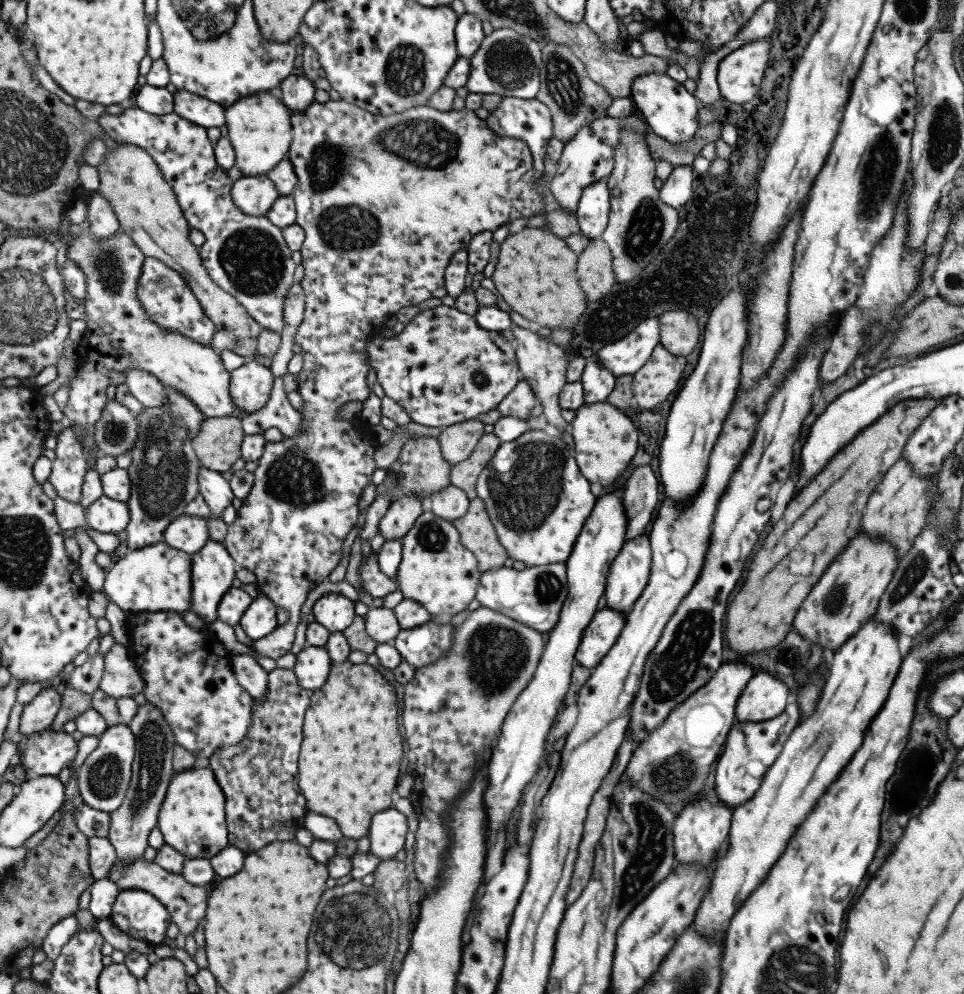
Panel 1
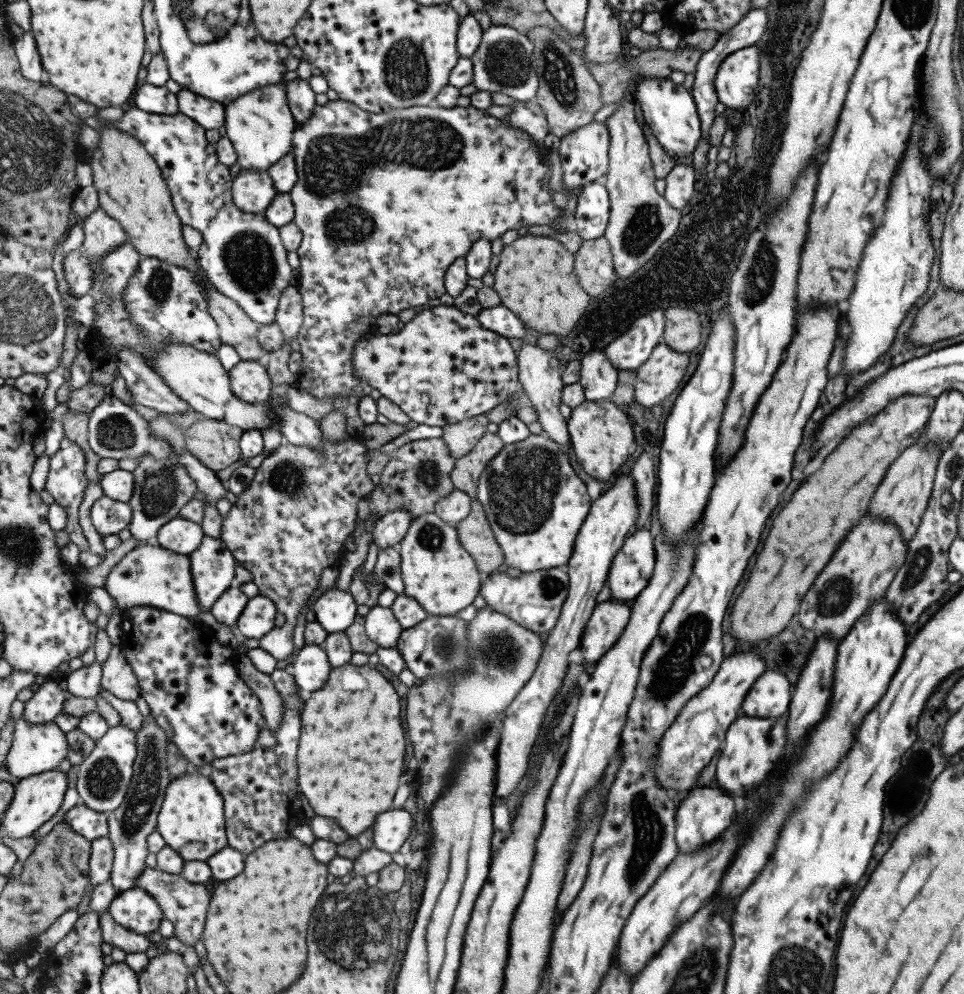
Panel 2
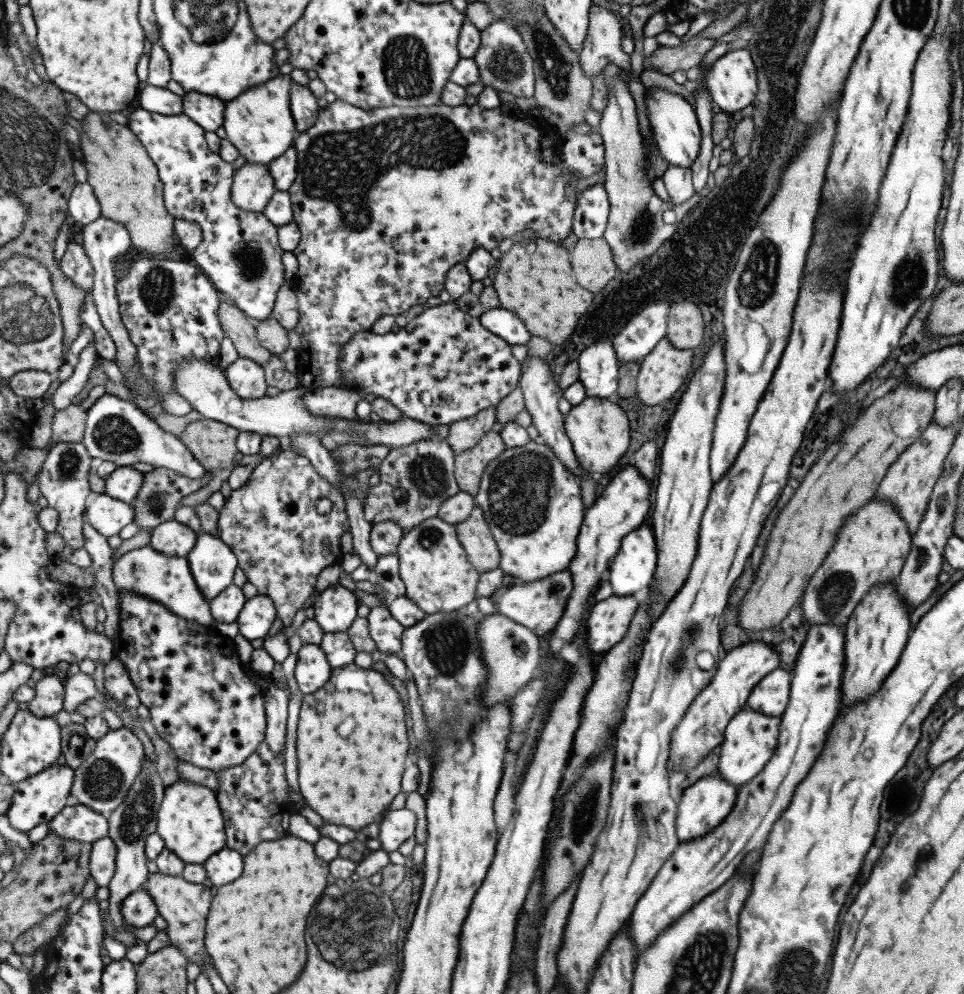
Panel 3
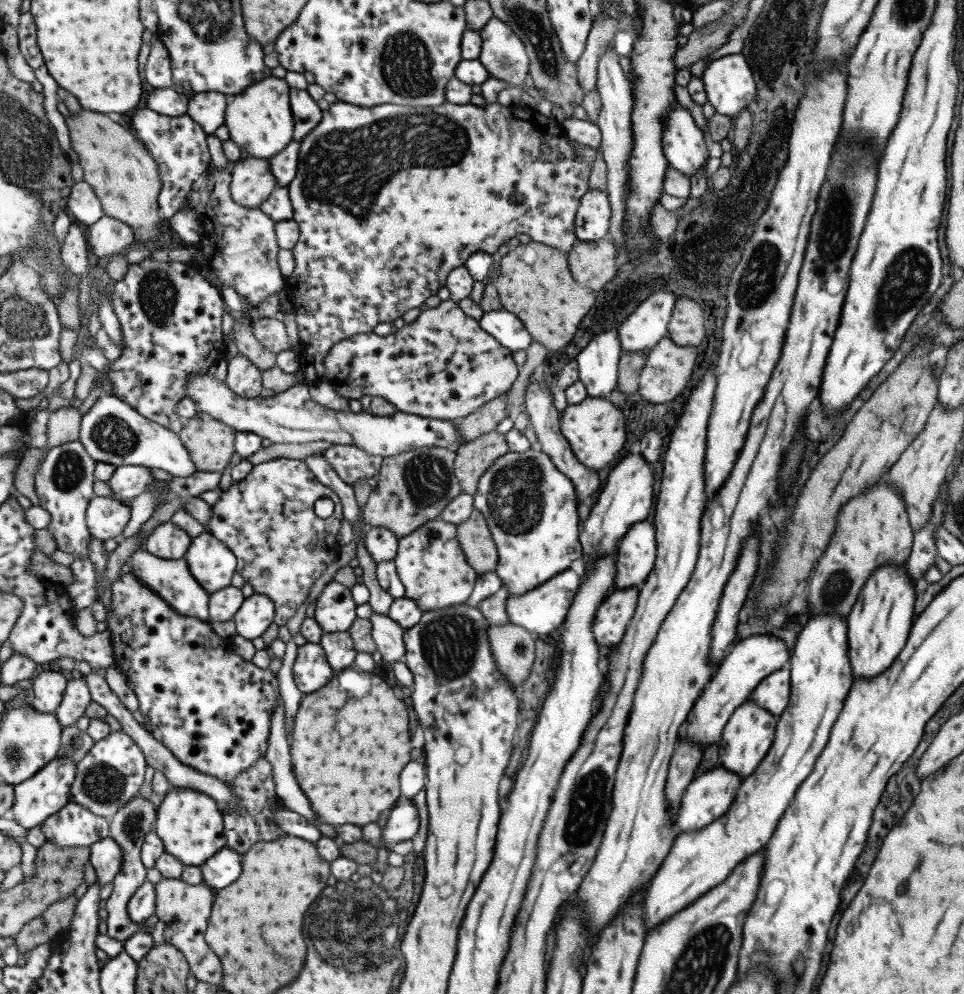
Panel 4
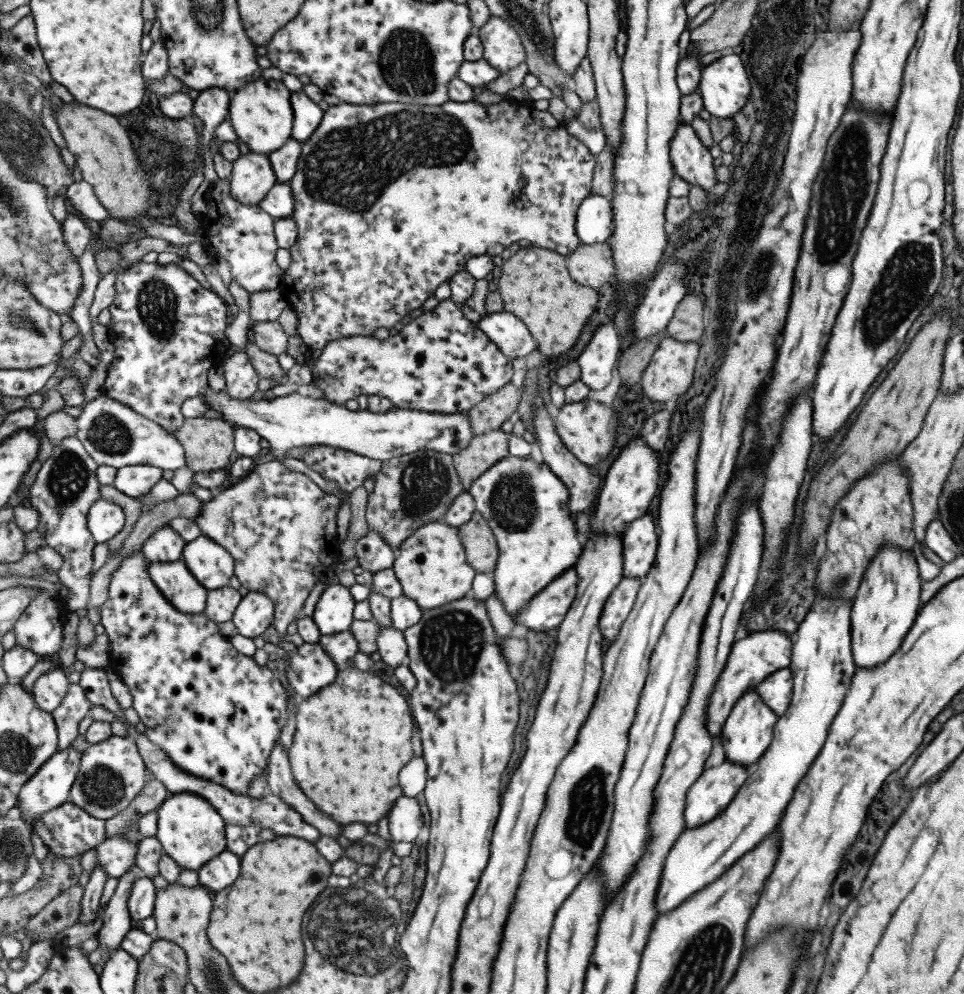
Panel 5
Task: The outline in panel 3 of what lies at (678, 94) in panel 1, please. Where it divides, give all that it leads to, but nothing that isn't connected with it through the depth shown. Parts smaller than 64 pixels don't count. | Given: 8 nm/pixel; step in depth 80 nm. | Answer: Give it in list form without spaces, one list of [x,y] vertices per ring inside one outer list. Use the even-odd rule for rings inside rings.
[[[651,87],[645,90],[643,102],[647,110],[648,122],[652,138],[659,154],[670,166],[690,169],[699,152],[700,128],[696,119],[694,107],[681,96],[670,94],[666,90]]]

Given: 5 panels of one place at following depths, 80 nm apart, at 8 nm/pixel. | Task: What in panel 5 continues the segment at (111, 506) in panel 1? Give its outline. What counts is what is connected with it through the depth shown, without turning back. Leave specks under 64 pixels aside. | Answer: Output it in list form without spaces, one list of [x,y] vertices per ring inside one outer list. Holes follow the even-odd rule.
[[[102,498],[91,506],[88,525],[98,543],[114,539],[125,530],[126,524],[127,511],[122,505]]]

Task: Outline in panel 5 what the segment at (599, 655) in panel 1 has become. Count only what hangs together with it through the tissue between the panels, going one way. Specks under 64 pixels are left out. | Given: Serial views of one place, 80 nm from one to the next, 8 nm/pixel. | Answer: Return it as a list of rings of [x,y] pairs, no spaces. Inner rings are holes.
[[[622,578],[609,593],[601,609],[598,628],[603,640],[613,642],[618,635],[619,627],[633,606],[640,586],[640,580]]]

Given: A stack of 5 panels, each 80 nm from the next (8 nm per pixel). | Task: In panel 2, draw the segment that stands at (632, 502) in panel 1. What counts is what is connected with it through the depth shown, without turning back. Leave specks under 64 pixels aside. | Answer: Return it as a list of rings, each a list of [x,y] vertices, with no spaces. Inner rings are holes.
[[[641,454],[630,469],[630,475],[636,488],[637,521],[632,531],[651,527],[653,519],[649,518],[654,508],[653,488],[655,488],[655,468],[649,454]]]

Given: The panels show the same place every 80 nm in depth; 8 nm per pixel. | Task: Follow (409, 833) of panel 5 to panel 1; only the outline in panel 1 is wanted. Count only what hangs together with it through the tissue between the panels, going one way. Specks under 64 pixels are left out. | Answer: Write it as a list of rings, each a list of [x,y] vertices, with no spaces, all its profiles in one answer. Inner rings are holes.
[[[394,808],[383,810],[375,814],[375,820],[371,820],[369,834],[366,836],[370,842],[368,851],[377,855],[381,861],[393,859],[403,846],[405,834],[405,814]]]

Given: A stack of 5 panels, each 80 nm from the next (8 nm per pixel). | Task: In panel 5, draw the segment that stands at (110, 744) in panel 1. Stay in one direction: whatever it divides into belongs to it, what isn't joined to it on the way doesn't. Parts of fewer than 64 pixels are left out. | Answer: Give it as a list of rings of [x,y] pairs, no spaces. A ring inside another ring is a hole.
[[[113,735],[102,743],[90,745],[82,754],[82,767],[69,802],[80,806],[95,818],[109,820],[125,811],[143,791],[149,781],[148,771],[135,740]]]

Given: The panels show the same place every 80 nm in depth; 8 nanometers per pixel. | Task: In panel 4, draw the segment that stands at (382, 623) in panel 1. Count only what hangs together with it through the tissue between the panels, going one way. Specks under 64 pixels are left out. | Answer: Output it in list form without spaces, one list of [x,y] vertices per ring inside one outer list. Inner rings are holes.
[[[369,611],[371,623],[371,638],[376,651],[385,662],[397,662],[404,656],[402,634],[404,629],[393,622],[386,614],[377,614]]]

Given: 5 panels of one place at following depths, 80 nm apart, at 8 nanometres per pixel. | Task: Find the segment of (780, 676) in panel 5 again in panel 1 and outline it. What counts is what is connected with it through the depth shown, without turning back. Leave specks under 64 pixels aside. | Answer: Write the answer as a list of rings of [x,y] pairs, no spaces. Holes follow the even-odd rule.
[[[757,673],[747,681],[735,705],[735,722],[761,722],[779,716],[791,696],[787,685],[767,673]]]

